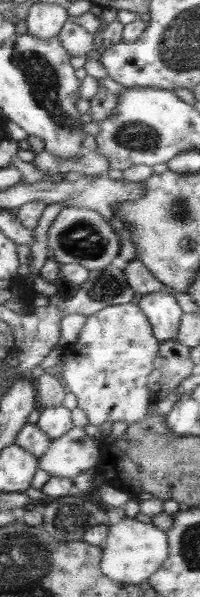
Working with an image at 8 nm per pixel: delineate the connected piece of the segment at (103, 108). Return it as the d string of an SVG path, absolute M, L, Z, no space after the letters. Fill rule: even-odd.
M110 75L102 77L100 81L100 90L96 98L88 101L90 105L88 115L94 122L100 124L108 117L118 114L118 102L120 102L120 94L126 90L126 87L116 82Z

